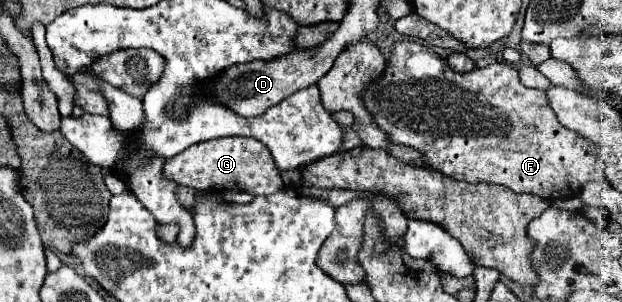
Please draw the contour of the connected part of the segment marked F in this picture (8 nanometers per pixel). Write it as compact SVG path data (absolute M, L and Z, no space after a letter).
M402 41L392 47L392 57L386 65L384 77L372 83L362 97L376 123L394 143L418 149L434 169L440 169L456 181L504 185L516 193L532 193L542 199L564 199L568 195L578 195L584 183L602 179L604 175L602 163L596 155L596 145L560 125L548 105L546 93L524 87L518 71L508 63L492 63L458 75L450 69L448 61L438 57L432 49Z

